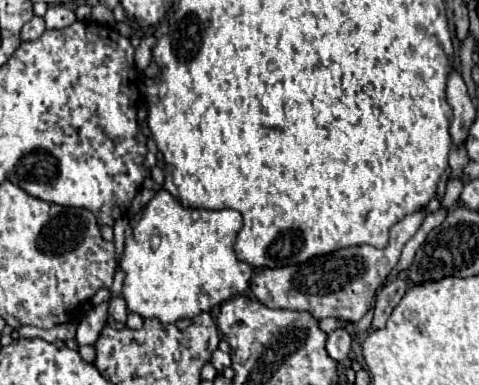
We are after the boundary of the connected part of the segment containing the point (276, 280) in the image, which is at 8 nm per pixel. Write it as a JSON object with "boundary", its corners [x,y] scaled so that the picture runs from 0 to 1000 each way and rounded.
{"boundary":[[[871,545],[862,556],[850,556],[837,577],[829,577],[812,597],[812,639],[800,649],[787,649],[779,639],[733,639],[666,670],[649,670],[620,691],[545,701],[524,738],[524,758],[545,790],[570,805],[595,800],[645,810],[658,831],[704,826],[720,836],[749,836],[758,816],[770,805],[775,784],[783,779],[783,764],[804,732],[808,712],[829,691],[837,644],[875,597],[887,561],[891,561],[887,545]]]}

